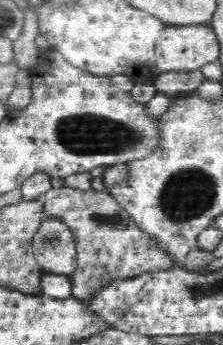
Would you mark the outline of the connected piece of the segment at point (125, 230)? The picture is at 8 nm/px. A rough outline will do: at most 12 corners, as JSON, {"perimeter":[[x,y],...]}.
{"perimeter":[[51,188],[76,245],[71,296],[175,272],[178,258],[106,191]]}

